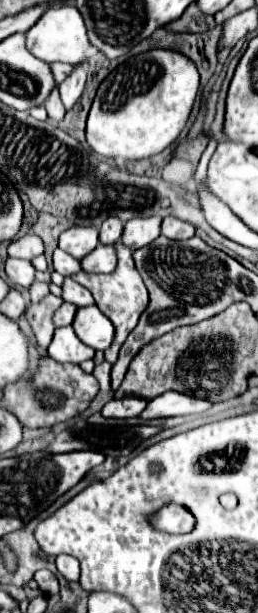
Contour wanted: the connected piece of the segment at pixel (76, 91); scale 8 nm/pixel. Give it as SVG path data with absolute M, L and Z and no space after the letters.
M75 65L75 71L59 85L59 93L65 109L71 109L79 101L83 89L85 89L85 67Z

